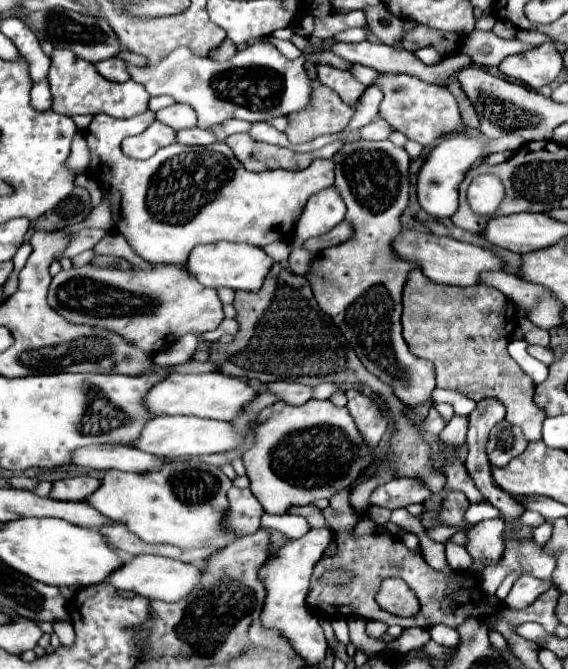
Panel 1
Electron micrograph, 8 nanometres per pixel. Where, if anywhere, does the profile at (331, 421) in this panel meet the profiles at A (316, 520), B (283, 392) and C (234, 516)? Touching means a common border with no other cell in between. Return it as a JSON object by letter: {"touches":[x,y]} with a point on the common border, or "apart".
{"A":{"touches":[304,505]},"B":{"touches":[294,404]},"C":{"touches":[257,499]}}

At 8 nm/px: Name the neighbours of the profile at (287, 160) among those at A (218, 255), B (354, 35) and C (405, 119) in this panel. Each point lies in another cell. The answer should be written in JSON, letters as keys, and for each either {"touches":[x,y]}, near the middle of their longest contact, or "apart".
{"A":"apart","B":"apart","C":"apart"}

